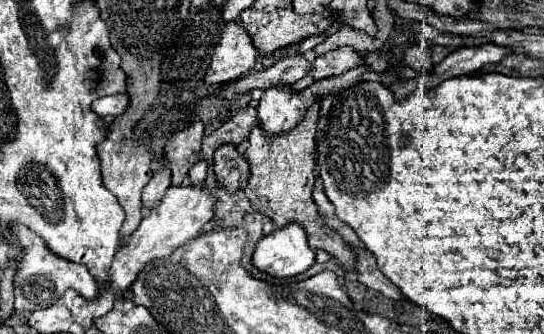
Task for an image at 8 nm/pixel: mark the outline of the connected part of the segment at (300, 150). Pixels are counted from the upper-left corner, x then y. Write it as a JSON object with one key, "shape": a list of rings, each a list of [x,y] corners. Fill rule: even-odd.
{"shape":[[[314,102],[300,124],[292,128],[290,132],[280,132],[274,136],[268,136],[260,124],[256,124],[248,138],[248,148],[244,152],[244,158],[250,164],[250,180],[244,188],[246,198],[250,200],[254,210],[260,210],[264,216],[272,218],[276,228],[284,226],[286,222],[298,222],[308,232],[310,246],[322,248],[328,254],[332,254],[344,270],[354,268],[354,254],[342,240],[342,236],[336,236],[332,228],[328,228],[318,214],[318,208],[312,200],[312,188],[314,188],[314,134],[318,124],[318,112],[320,102]]]}

